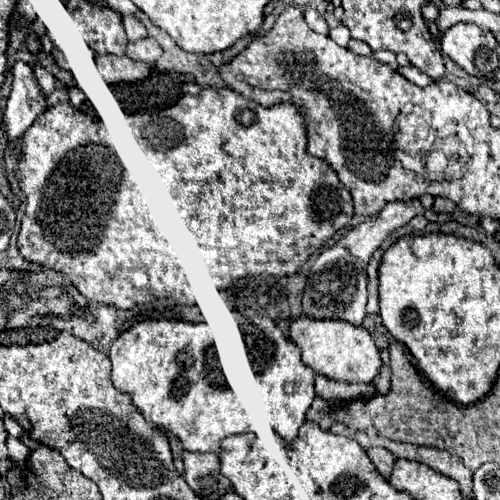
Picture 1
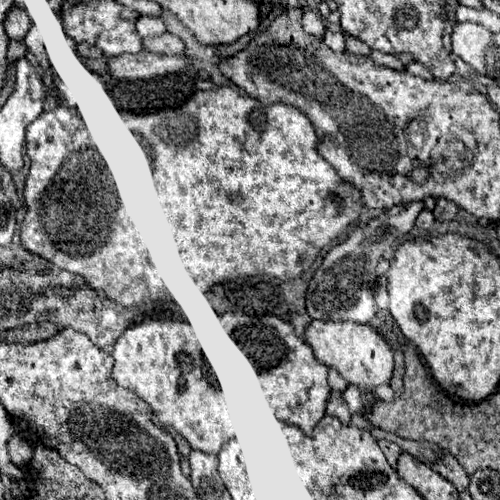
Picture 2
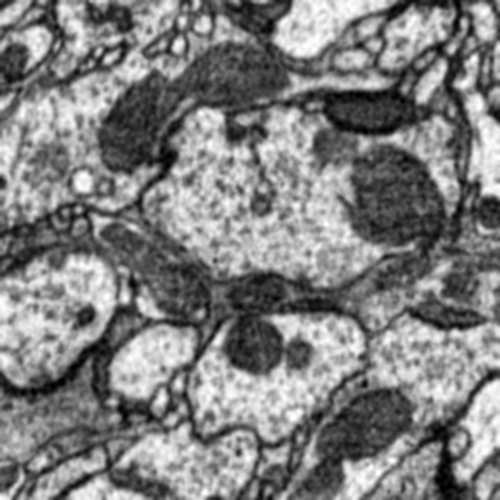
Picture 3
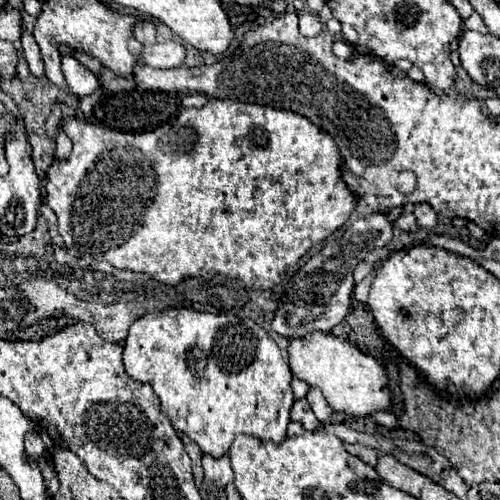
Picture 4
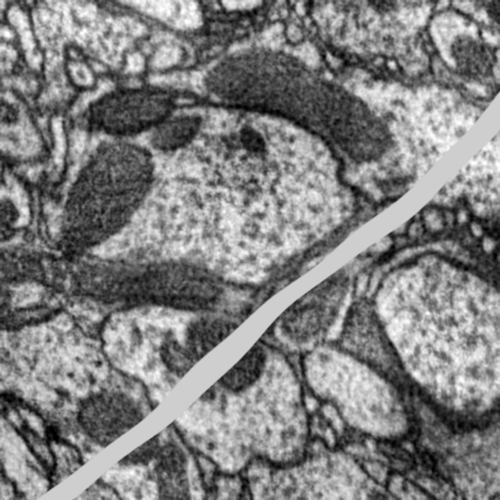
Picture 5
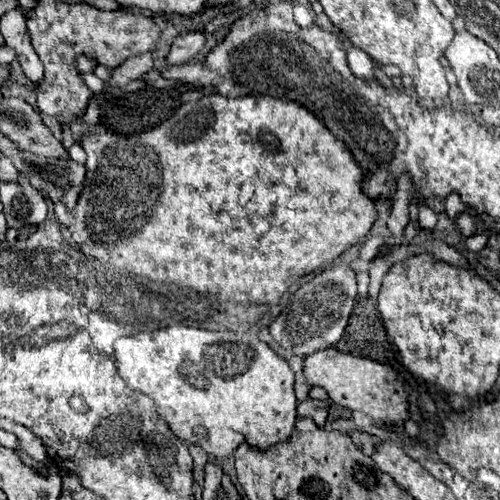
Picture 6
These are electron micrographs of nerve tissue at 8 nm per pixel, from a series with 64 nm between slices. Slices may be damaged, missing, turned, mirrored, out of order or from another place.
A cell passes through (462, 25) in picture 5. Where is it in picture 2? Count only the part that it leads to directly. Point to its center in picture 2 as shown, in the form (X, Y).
(489, 54)

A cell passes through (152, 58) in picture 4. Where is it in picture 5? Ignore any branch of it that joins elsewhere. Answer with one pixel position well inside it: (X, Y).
(167, 57)

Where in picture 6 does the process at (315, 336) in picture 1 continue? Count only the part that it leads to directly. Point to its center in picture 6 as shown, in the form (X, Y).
(356, 382)

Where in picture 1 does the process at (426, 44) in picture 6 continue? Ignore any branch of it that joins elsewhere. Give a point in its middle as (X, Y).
(387, 15)

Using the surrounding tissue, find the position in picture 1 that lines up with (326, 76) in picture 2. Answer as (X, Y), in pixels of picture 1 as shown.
(330, 73)

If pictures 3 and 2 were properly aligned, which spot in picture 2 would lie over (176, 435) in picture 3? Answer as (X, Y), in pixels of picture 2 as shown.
(338, 428)

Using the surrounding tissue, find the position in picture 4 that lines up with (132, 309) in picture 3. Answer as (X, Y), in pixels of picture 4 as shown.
(351, 313)

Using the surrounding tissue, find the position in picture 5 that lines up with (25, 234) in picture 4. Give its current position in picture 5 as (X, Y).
(13, 230)

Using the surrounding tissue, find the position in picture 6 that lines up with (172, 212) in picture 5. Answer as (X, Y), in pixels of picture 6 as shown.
(182, 223)

